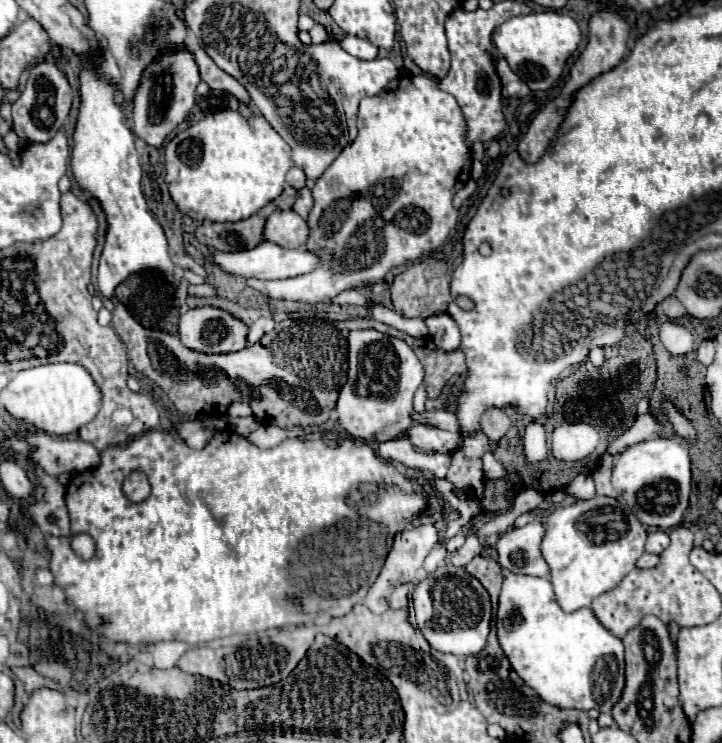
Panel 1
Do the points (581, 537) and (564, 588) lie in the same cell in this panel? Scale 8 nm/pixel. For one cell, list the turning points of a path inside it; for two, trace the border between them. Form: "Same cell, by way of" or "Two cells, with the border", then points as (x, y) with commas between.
Same cell, by way of (577, 565), (560, 583)

